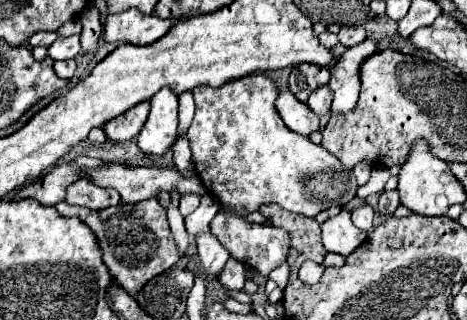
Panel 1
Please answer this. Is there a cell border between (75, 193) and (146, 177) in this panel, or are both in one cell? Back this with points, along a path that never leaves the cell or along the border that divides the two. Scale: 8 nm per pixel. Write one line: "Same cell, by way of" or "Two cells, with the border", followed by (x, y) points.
Two cells, with the border (86, 176), (89, 179), (92, 179), (98, 186), (116, 189), (117, 193), (120, 193), (121, 203)

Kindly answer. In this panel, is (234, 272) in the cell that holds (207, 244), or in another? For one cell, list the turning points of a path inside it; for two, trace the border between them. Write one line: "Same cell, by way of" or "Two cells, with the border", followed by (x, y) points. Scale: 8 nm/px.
Two cells, with the border (217, 279), (217, 277), (219, 277), (219, 275), (222, 273), (222, 270), (224, 269), (226, 262), (228, 262), (228, 260), (231, 257)

